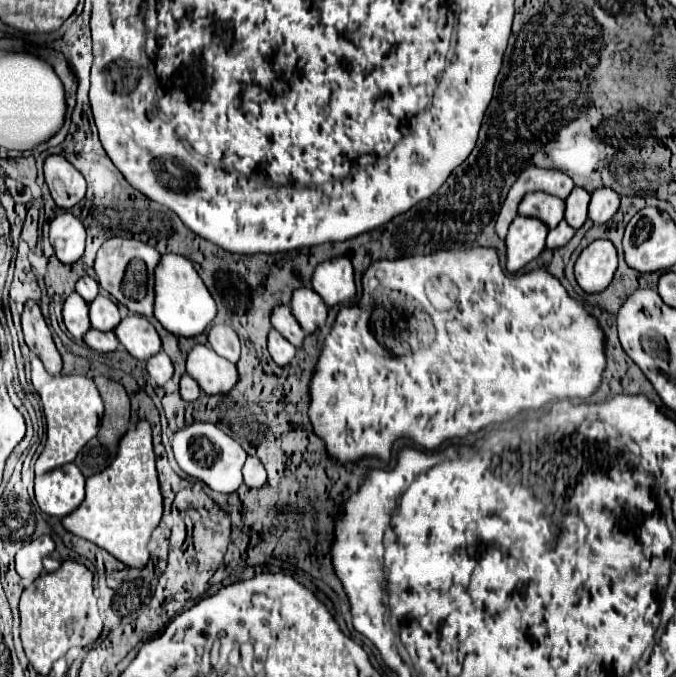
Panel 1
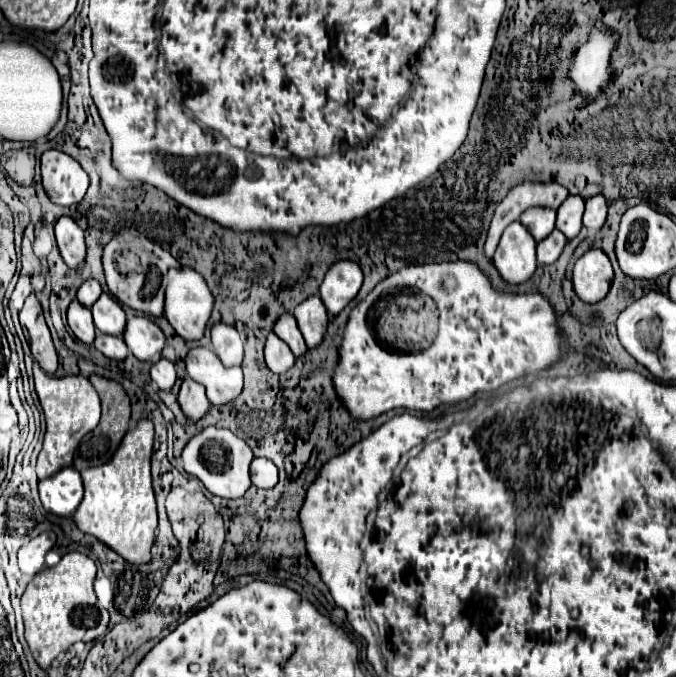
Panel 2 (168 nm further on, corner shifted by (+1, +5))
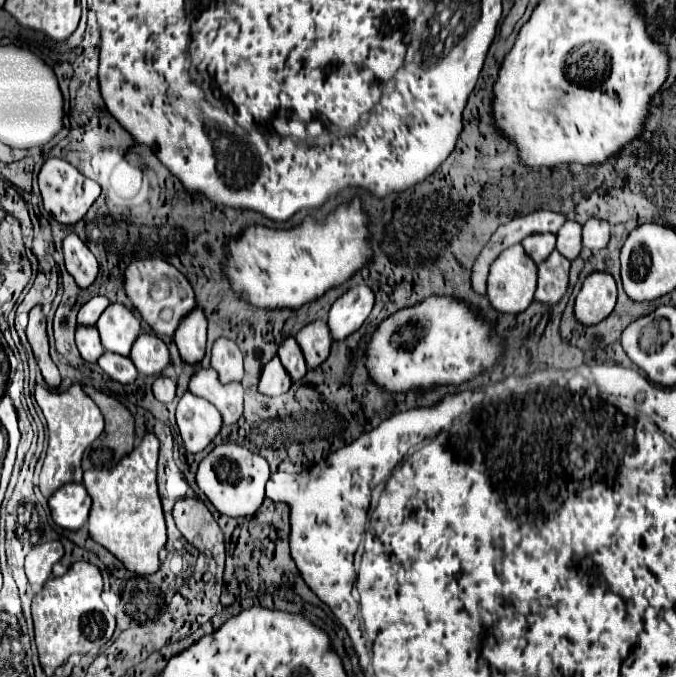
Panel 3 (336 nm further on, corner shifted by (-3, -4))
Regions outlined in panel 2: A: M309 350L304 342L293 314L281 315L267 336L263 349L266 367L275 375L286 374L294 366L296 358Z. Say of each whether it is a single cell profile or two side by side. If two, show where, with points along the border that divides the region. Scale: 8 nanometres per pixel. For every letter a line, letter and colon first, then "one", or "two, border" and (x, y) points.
A: two, border (272, 330), (289, 348), (295, 358)

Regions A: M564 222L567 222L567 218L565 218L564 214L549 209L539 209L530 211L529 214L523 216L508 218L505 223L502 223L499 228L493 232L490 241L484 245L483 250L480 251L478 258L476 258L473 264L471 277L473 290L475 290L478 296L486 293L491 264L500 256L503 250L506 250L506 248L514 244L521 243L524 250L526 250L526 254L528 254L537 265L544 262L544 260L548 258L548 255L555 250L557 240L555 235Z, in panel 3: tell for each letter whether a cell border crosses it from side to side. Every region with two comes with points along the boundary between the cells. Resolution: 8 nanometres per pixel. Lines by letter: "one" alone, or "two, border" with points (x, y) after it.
A: two, border (554, 235), (550, 231), (530, 233), (521, 242)

